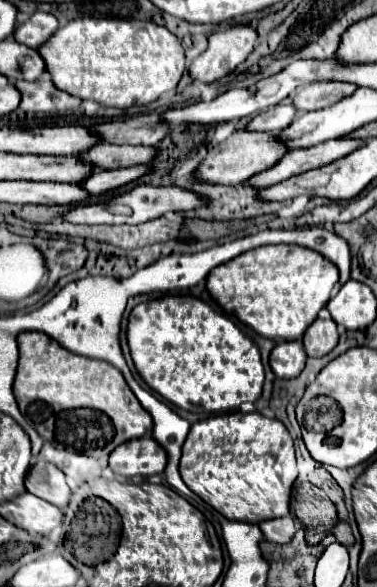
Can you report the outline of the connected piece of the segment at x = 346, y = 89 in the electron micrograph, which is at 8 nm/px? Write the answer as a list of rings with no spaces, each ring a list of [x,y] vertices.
[[[319,81],[319,83],[309,83],[299,89],[297,97],[293,99],[293,105],[301,113],[309,111],[319,111],[327,109],[339,99],[351,95],[357,87],[351,83],[339,83],[339,81]]]

